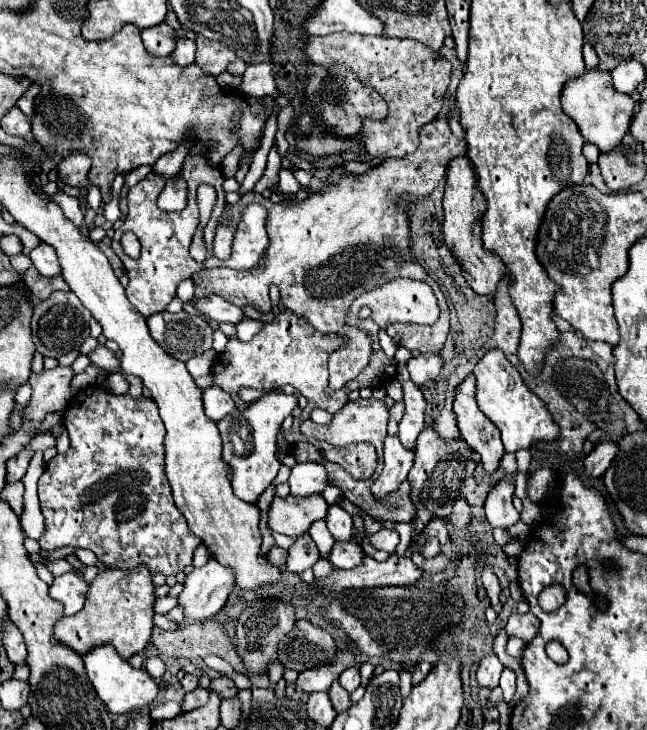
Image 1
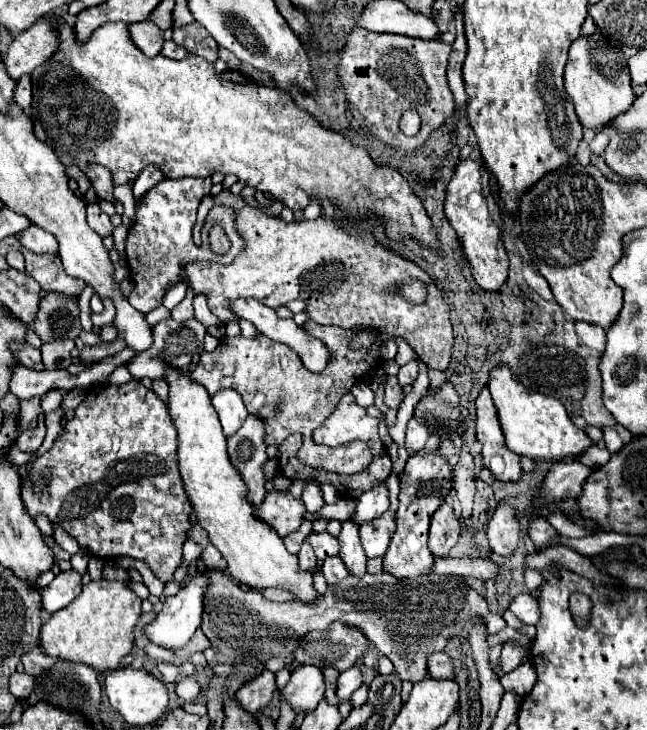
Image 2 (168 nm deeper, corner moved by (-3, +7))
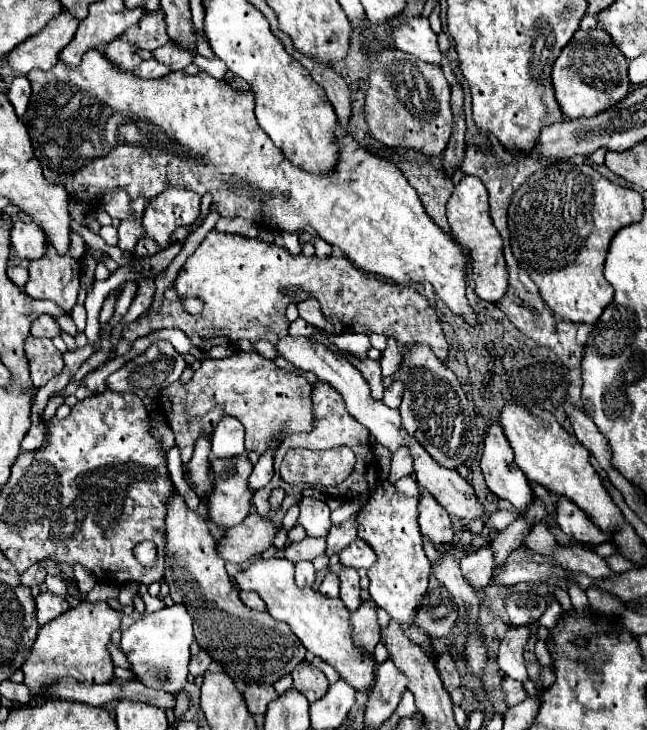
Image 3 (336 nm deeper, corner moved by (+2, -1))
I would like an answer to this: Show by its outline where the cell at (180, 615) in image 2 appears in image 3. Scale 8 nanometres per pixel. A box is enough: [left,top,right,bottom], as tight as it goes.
[119,604,195,694]

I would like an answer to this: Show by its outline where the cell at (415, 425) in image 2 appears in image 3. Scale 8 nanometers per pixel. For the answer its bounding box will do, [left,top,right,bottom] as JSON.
[387,448,413,484]

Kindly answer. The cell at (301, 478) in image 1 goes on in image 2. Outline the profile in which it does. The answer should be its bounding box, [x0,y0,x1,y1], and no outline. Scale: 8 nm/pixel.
[302,478,324,512]

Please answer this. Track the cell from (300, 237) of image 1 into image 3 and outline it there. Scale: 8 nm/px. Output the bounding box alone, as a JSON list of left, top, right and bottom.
[121,230,449,360]

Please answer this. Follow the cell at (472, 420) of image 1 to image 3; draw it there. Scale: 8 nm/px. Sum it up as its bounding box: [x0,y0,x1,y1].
[481,424,533,512]

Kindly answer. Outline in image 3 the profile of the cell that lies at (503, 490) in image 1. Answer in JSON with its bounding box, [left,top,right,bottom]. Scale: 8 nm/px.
[461,546,493,590]

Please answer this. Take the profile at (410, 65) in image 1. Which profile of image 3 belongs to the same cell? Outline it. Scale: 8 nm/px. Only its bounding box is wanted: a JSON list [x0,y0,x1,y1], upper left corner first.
[365,50,451,156]

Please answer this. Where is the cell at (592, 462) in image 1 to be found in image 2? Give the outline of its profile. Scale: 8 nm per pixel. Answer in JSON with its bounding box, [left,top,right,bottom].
[542,460,592,504]

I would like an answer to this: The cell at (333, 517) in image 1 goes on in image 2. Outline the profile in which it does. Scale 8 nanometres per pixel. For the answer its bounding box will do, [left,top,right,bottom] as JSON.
[338,520,368,576]

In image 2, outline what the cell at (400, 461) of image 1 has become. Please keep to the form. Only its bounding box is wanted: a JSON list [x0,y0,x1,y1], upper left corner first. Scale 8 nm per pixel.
[354,482,390,524]

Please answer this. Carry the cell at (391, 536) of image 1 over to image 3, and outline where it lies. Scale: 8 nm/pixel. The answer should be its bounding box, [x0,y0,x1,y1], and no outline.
[339,540,375,568]

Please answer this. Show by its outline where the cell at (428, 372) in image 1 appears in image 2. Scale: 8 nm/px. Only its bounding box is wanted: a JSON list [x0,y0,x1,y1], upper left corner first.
[398,360,418,388]

